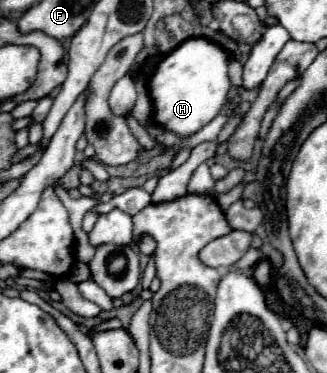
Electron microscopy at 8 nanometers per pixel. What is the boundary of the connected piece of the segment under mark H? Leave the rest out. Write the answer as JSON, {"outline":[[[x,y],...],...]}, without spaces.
{"outline":[[[190,38],[174,48],[150,78],[154,122],[178,136],[190,136],[206,126],[228,100],[228,90],[232,88],[228,62],[228,52],[206,38]]]}

